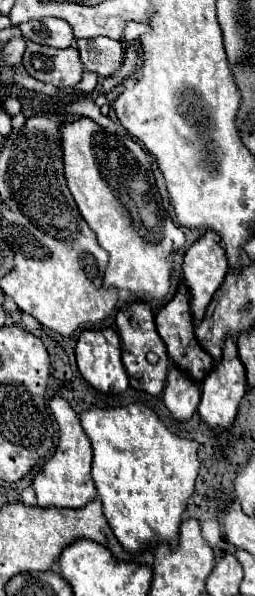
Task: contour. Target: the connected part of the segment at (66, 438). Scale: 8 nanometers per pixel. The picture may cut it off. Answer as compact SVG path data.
M55 396L49 402L49 408L59 424L59 446L57 446L57 452L45 462L43 470L33 480L37 502L41 508L49 508L49 506L83 508L97 498L97 490L95 490L93 480L91 480L93 454L91 454L89 438L81 428L79 416L73 412L73 408L67 404L67 400Z

